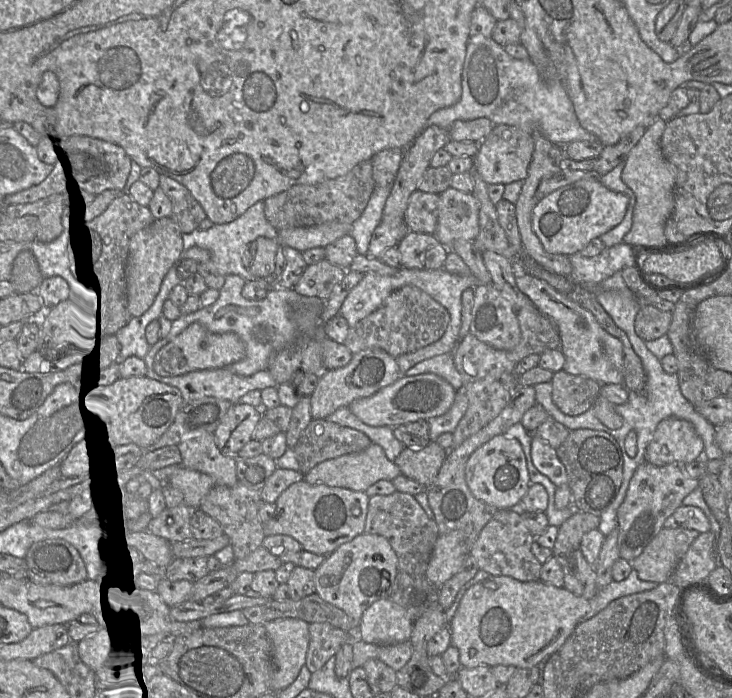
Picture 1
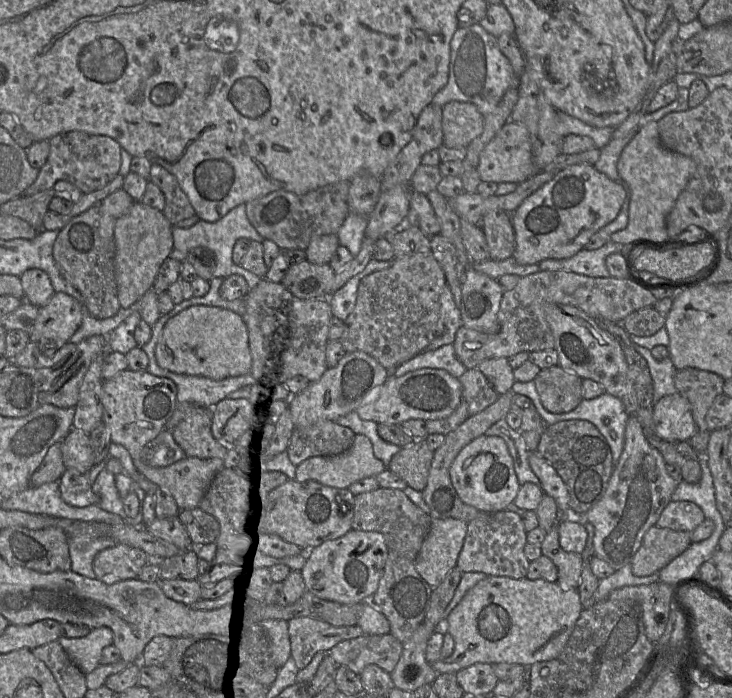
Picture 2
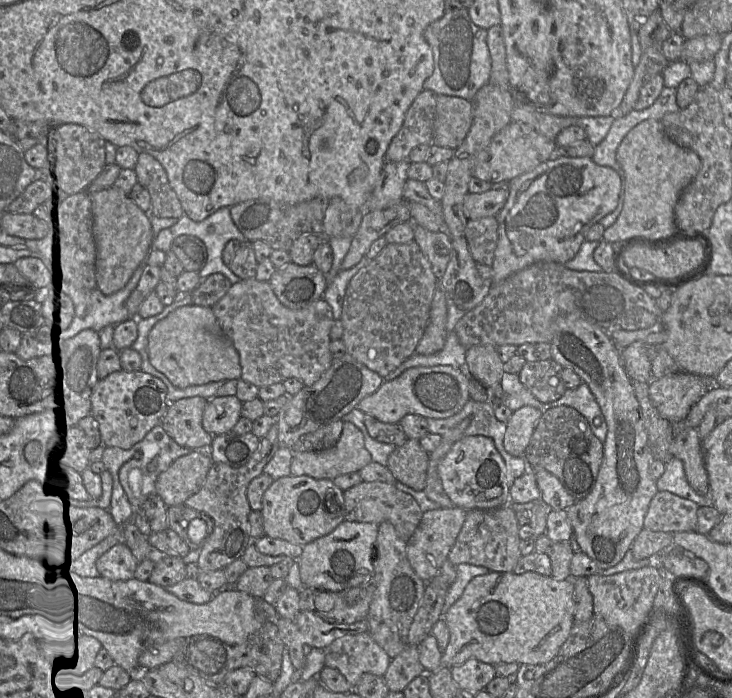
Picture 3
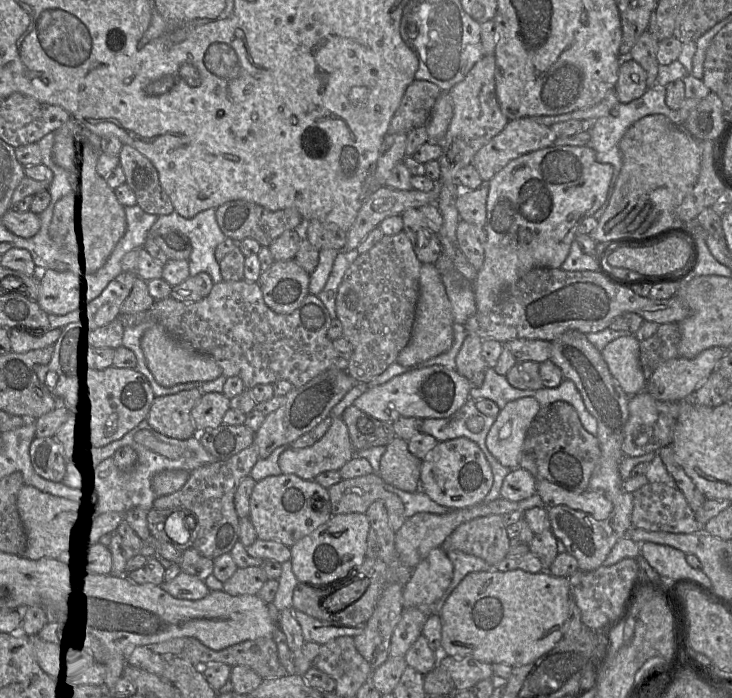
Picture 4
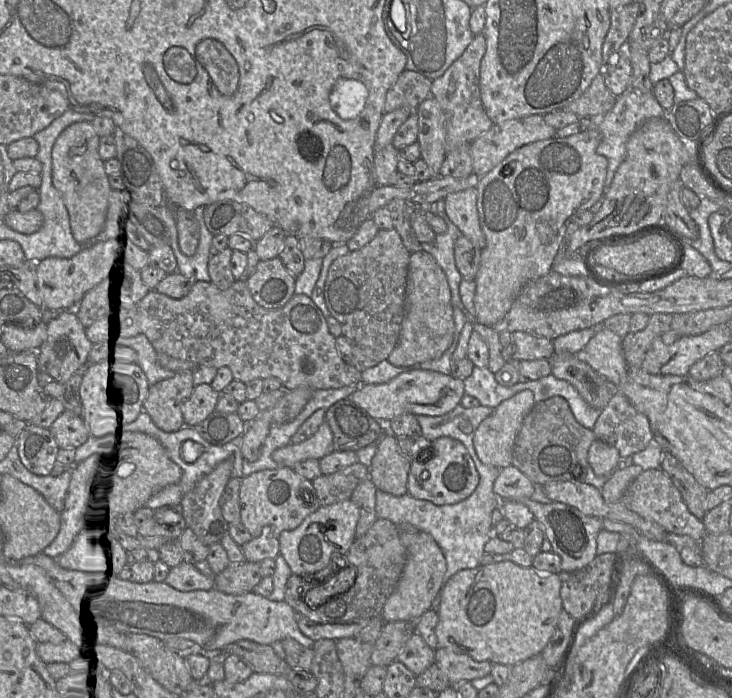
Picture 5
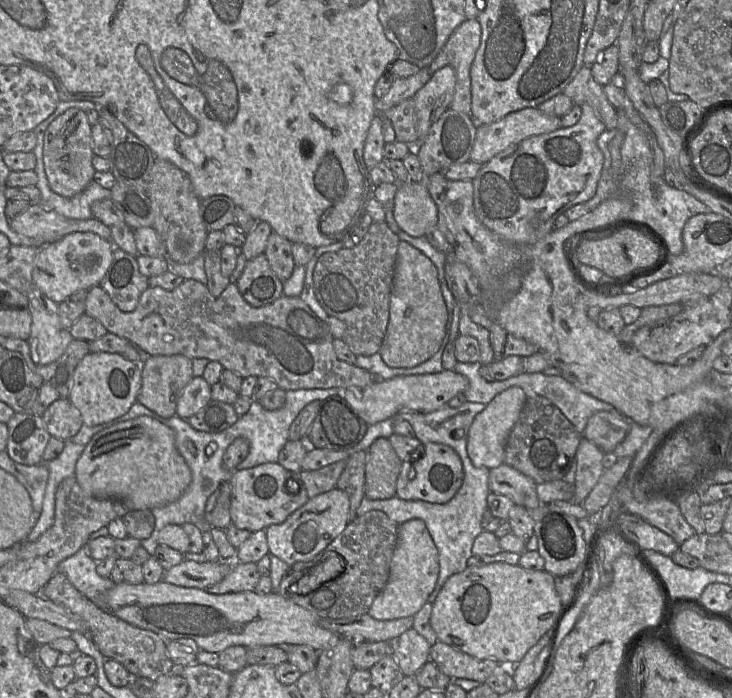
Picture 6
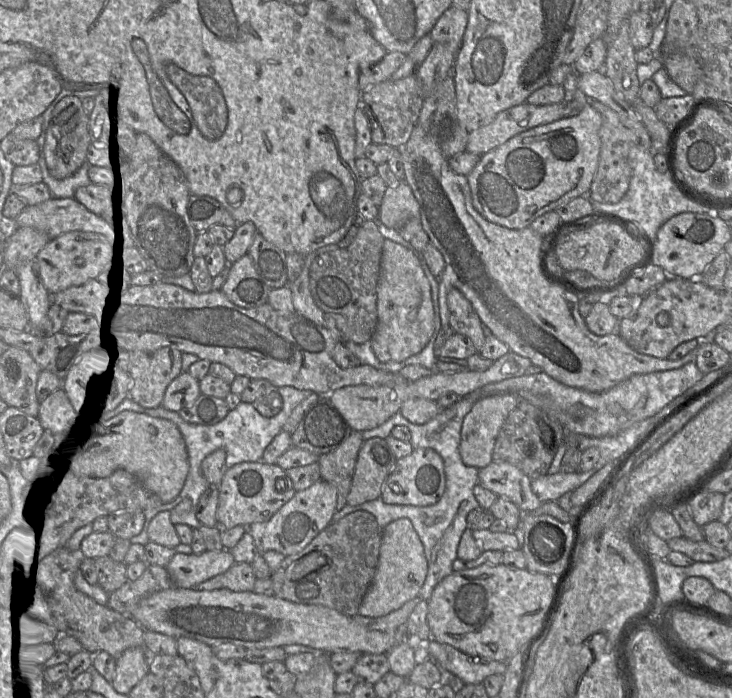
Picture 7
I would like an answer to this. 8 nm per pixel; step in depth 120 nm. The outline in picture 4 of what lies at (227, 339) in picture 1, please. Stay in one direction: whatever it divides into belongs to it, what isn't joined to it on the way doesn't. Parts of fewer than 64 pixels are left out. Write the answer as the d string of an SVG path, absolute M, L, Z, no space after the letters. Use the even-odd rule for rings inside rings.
M155 324L144 334L141 346L151 372L163 387L173 387L183 383L209 382L223 374L222 369L213 358L197 353L168 334L159 324Z

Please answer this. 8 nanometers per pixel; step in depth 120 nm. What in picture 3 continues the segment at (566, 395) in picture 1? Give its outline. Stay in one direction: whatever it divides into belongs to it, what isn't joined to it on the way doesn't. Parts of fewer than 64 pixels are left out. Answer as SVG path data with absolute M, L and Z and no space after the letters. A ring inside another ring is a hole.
M553 359L526 362L518 378L538 401L550 403L561 398L567 389L560 378L561 369Z

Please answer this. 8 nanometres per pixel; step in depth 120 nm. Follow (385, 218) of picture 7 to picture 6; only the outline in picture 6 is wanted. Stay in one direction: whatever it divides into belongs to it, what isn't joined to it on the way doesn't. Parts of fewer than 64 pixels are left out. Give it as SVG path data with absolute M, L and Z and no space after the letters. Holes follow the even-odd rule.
M398 183L394 197L393 216L405 233L422 237L437 223L437 207L424 183Z

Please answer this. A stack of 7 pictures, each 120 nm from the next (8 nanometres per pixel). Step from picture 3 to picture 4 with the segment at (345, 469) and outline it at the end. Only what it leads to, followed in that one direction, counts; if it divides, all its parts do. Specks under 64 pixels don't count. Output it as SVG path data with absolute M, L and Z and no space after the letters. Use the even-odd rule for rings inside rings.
M336 417L321 439L306 448L286 449L278 464L284 474L314 480L320 473L338 471L354 456L347 426L341 417Z

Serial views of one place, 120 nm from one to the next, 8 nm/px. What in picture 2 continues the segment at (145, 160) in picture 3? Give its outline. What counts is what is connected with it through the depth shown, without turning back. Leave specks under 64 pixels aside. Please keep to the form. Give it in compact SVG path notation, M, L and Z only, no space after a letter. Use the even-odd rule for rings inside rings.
M151 164L149 181L156 184L165 196L163 214L172 223L193 217L195 209L180 187L176 177L159 164Z

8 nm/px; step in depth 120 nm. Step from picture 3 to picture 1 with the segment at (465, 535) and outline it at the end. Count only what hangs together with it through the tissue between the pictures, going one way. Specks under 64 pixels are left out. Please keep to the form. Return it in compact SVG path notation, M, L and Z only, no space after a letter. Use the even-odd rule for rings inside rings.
M499 510L483 527L476 541L468 550L479 570L493 576L509 576L518 581L540 580L542 564L531 552L535 537L525 525L522 517L511 510Z

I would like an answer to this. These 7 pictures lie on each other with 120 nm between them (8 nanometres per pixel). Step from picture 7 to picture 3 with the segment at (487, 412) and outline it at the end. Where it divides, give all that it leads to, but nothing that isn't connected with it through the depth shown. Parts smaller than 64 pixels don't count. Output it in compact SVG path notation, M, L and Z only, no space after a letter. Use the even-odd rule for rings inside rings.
M522 406L513 411L506 422L503 439L505 450L512 456L524 456L542 412L532 406Z

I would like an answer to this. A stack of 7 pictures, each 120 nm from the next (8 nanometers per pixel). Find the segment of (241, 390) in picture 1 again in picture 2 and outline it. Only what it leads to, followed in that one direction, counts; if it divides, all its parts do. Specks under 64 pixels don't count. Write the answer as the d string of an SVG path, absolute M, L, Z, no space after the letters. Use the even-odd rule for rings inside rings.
M169 312L160 316L152 325L150 340L141 348L145 351L149 360L146 371L155 376L170 379L176 384L178 404L192 403L212 408L219 401L228 398L230 393L255 384L250 372L240 376L215 380L200 375L178 374L161 368L156 360L155 348L163 328L169 319Z

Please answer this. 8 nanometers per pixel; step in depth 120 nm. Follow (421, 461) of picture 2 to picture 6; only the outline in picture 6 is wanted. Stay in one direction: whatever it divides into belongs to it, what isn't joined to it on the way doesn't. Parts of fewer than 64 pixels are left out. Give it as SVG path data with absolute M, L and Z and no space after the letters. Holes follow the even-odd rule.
M376 439L366 451L364 495L369 500L396 496L396 481L402 466L389 439Z

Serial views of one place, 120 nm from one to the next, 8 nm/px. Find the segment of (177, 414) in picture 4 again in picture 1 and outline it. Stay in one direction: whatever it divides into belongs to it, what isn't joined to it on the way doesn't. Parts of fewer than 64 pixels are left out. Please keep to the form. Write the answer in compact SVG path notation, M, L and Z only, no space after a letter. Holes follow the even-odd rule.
M206 433L195 438L182 440L178 447L181 451L184 467L210 475L215 485L234 486L238 483L236 456L227 455L219 448L214 434Z

